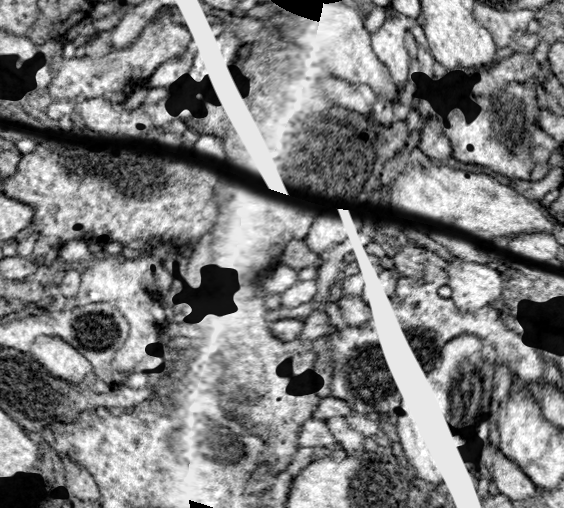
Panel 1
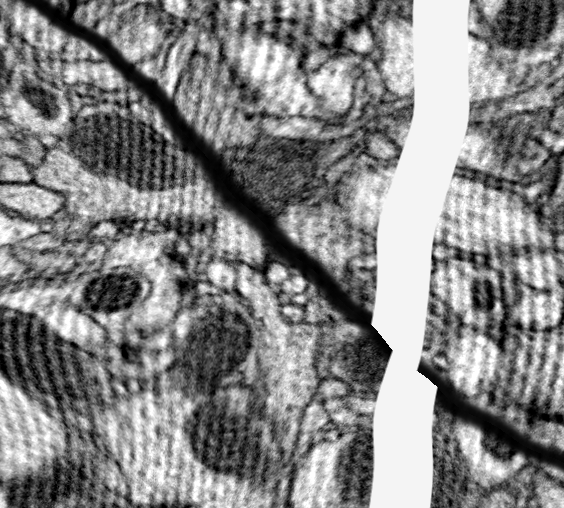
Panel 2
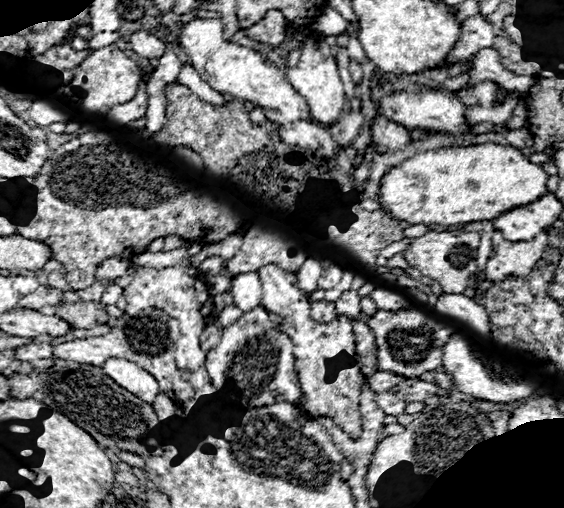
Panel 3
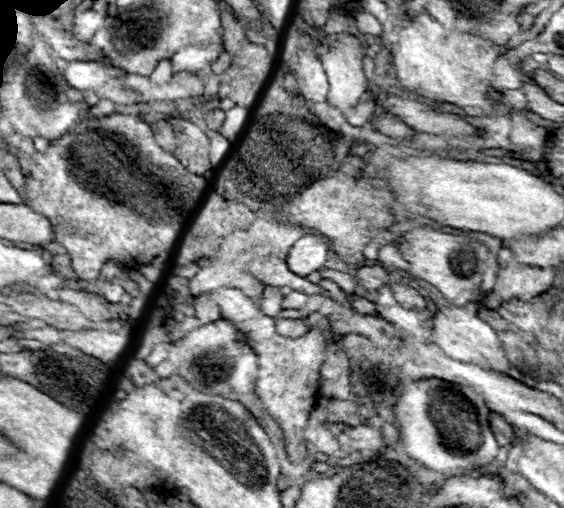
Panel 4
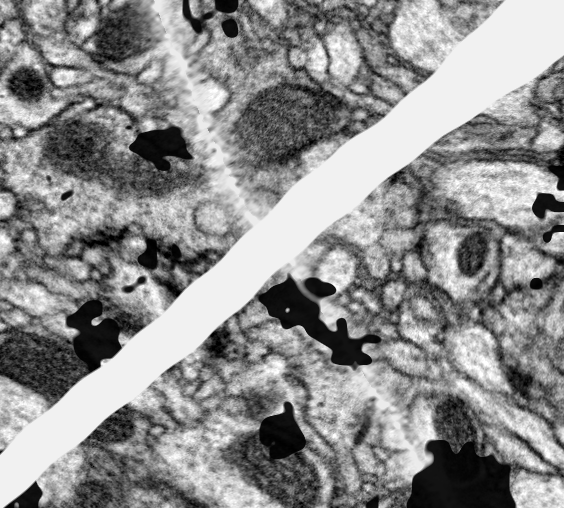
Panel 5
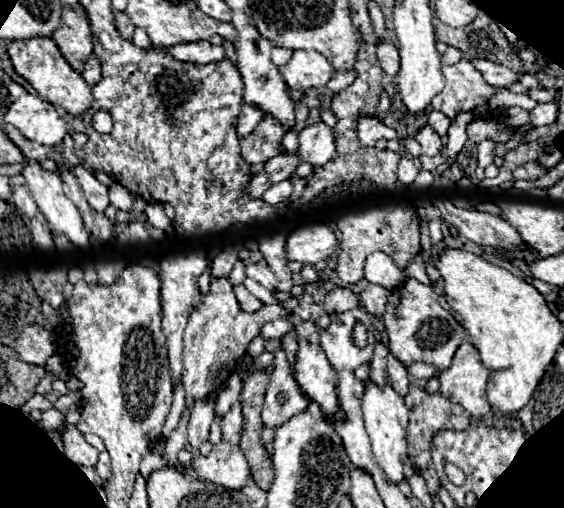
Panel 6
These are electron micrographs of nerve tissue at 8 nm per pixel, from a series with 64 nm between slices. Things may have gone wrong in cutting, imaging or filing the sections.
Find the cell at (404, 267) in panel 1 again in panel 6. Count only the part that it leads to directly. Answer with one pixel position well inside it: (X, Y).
(340, 300)

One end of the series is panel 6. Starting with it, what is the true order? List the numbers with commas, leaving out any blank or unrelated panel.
6, 5, 4, 3, 2, 1

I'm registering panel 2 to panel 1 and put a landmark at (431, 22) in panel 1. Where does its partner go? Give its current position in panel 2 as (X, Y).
(386, 57)

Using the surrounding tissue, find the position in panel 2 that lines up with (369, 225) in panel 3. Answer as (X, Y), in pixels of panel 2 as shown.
(339, 224)

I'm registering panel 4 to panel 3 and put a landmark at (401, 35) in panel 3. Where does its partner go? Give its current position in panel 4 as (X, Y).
(429, 59)

